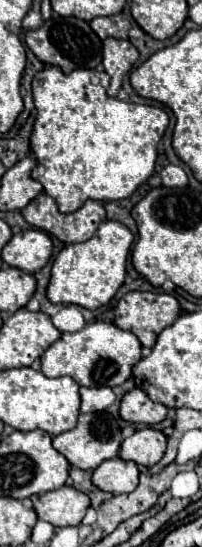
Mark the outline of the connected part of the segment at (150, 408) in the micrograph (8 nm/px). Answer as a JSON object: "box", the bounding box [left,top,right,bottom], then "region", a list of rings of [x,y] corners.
{"box":[120,388,168,424],"region":[[[140,388],[124,394],[120,404],[120,416],[128,422],[136,424],[158,424],[166,418],[168,408],[164,404],[156,404],[148,398],[148,394]]]}

